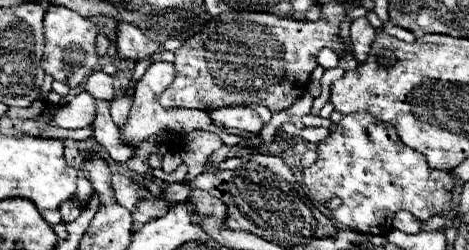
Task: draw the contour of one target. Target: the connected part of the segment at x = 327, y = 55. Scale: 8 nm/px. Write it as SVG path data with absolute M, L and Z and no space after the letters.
M322 50L322 52L320 52L320 56L318 56L318 64L320 64L324 70L338 66L336 52L332 52L332 50Z

